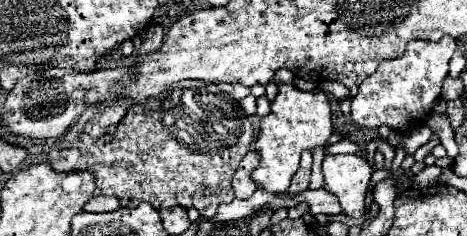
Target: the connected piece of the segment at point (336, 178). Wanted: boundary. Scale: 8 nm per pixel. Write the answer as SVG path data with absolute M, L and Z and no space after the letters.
M326 155L322 163L326 189L334 193L348 217L360 219L366 211L364 199L372 179L372 165L360 155Z

